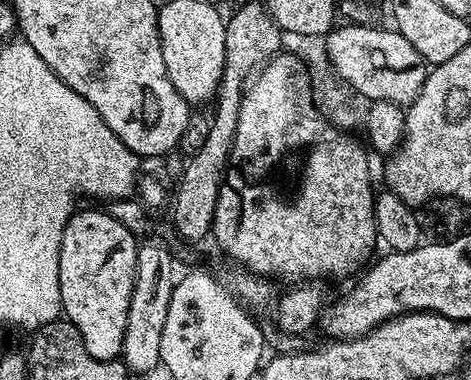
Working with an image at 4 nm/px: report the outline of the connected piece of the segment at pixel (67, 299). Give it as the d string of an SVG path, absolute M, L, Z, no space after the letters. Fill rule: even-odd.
M106 209L81 210L72 213L61 236L59 283L63 314L66 321L72 322L77 332L81 332L81 340L85 340L85 348L89 348L89 356L97 360L118 359L123 352L125 316L129 316L129 296L133 292L139 246L136 235L131 234L129 228L125 228L125 224L121 224Z

